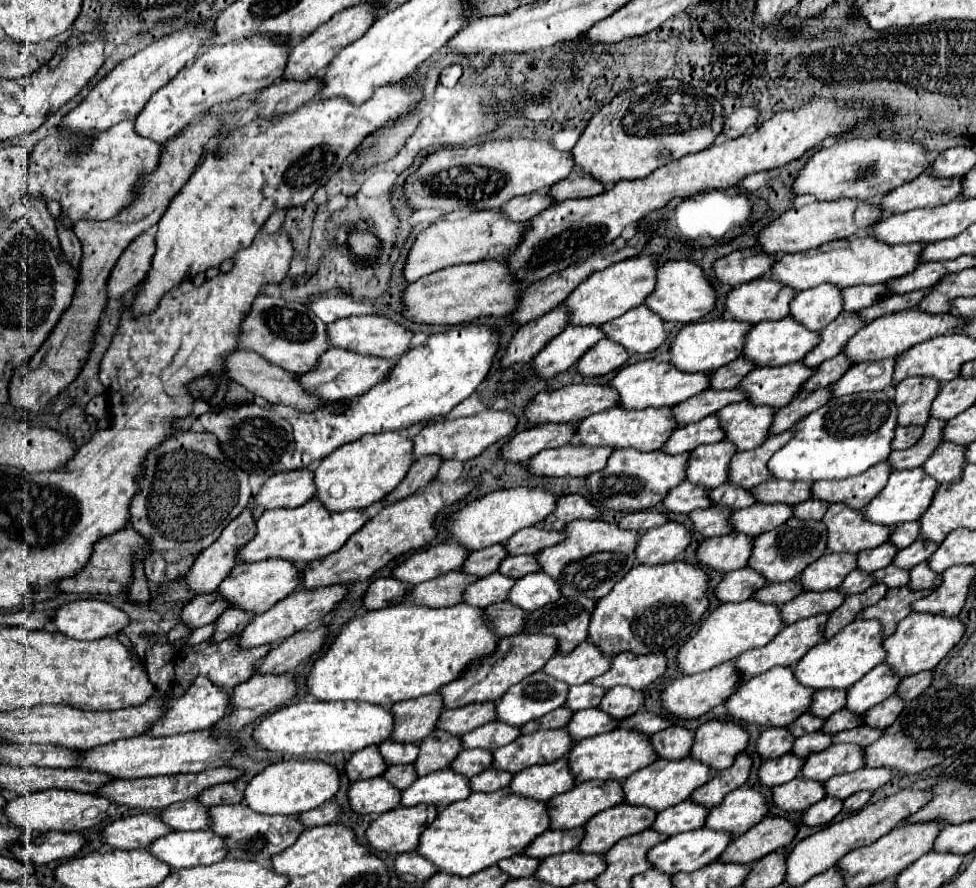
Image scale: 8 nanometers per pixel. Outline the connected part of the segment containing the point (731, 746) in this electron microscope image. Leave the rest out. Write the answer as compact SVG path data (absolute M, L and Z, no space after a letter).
M708 721L696 729L690 757L712 767L710 771L728 769L734 757L744 751L748 743L748 733L738 723Z

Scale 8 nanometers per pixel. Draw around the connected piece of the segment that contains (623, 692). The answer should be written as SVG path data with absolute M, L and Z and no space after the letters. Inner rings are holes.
M618 685L606 691L598 709L602 709L614 719L626 719L628 715L634 715L642 707L642 701L644 701L644 695L640 691Z

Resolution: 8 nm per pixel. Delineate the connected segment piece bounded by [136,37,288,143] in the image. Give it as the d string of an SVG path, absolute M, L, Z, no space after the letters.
M252 37L244 43L222 45L206 51L202 57L186 65L166 87L156 91L142 113L136 117L136 131L158 143L174 139L184 127L202 113L208 113L220 103L228 103L246 93L262 91L282 77L286 67L288 49L274 45L268 37Z

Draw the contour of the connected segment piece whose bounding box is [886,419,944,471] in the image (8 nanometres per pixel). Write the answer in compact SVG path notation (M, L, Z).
M932 419L924 425L924 435L920 437L920 441L908 449L902 451L892 451L888 455L888 465L894 471L904 471L904 469L914 469L920 467L924 463L924 459L928 459L928 455L934 451L934 447L940 445L940 431L944 427L944 421Z

